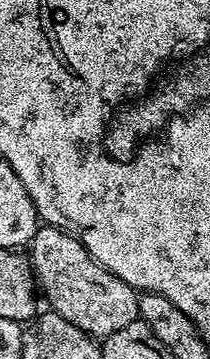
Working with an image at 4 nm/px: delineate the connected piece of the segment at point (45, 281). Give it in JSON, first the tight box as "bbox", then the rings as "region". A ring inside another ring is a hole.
{"bbox":[30,226,139,338],"region":[[[41,226],[36,229],[30,245],[30,259],[36,273],[42,296],[48,299],[47,307],[66,322],[74,322],[93,338],[103,338],[130,326],[138,319],[139,300],[137,289],[131,288],[122,278],[106,270],[88,253],[77,236],[60,228]],[[32,251],[32,252],[31,252]]]}

